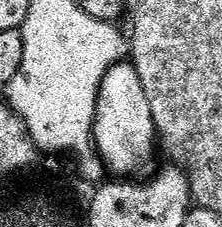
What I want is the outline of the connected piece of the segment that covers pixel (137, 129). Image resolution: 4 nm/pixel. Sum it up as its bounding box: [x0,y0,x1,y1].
[95,63,157,177]

